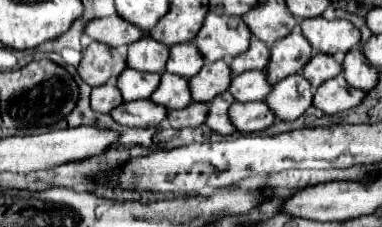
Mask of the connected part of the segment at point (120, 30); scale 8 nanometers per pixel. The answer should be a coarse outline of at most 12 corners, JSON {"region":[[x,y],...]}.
{"region":[[120,16],[94,18],[84,34],[108,46],[146,36]]}

